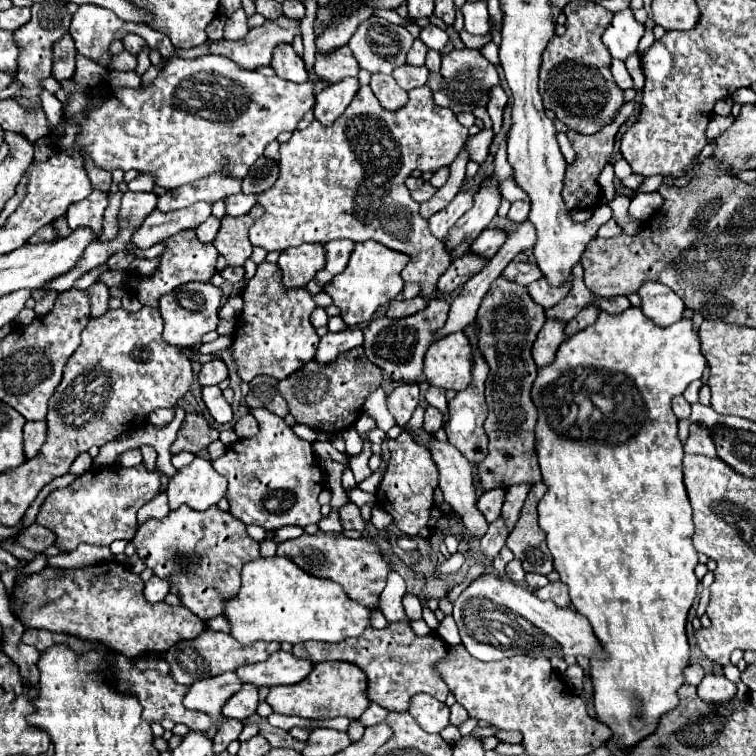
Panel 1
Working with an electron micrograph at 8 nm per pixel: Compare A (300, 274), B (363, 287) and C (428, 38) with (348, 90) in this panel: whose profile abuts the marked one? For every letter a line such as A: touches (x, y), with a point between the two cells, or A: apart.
A: apart
B: apart
C: apart

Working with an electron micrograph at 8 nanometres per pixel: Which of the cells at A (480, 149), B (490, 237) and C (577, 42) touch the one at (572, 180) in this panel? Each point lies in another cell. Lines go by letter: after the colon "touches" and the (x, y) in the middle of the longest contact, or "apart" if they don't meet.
A: apart
B: apart
C: touches (601, 128)

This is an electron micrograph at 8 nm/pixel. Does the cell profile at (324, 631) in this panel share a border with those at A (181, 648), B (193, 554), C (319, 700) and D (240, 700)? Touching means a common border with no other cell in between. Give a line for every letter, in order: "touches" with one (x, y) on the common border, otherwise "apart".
A: touches (242, 643)
B: touches (240, 583)
C: apart
D: apart

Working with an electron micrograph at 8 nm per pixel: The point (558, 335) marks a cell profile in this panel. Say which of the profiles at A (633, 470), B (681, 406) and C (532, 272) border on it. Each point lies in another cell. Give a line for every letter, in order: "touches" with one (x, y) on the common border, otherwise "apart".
A: touches (555, 354)
B: apart
C: apart

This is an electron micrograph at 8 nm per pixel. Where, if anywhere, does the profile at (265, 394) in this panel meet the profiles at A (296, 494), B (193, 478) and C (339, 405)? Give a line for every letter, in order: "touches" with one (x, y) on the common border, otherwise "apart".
A: touches (268, 410)
B: apart
C: touches (282, 396)

